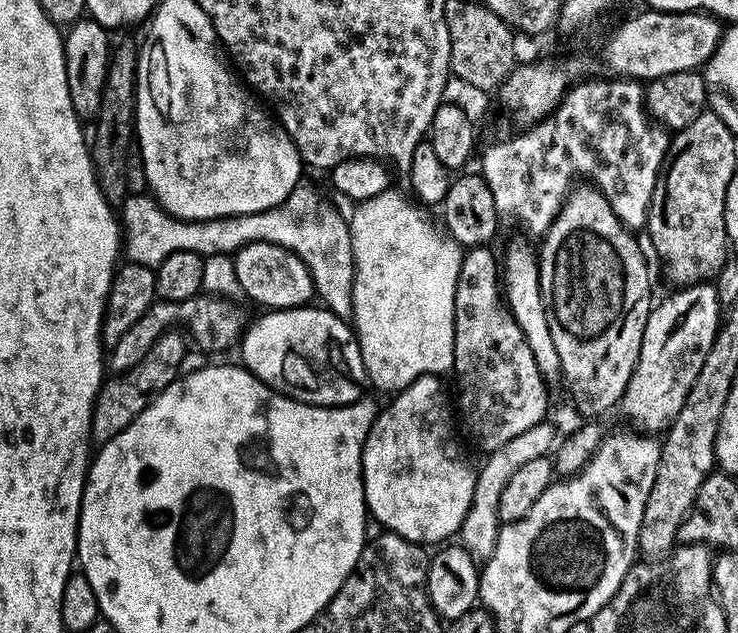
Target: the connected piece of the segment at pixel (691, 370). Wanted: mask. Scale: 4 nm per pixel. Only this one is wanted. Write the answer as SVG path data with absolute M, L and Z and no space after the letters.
M715 283L690 284L681 287L673 296L657 303L648 315L646 330L642 334L640 357L634 374L624 391L618 408L633 420L637 429L648 434L660 434L678 418L706 354L716 337L722 319L722 304L716 297Z

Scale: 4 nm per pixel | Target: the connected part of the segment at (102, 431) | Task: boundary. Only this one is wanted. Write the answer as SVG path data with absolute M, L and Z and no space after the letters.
M180 330L165 332L152 343L152 349L146 358L142 358L142 362L138 362L138 366L105 379L100 385L92 411L93 441L103 442L126 430L126 426L130 426L130 422L134 422L134 418L138 418L138 414L142 414L142 410L146 410L146 406L150 406L150 402L154 402L154 398L158 398L158 394L162 394L162 390L166 390L166 386L170 386L181 375L189 344L186 336L184 341L183 335L185 333Z

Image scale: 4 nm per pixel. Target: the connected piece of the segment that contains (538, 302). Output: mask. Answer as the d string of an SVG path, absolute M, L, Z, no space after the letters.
M512 240L504 248L502 256L502 292L506 297L508 311L524 331L524 341L538 362L538 370L546 378L560 376L558 350L554 350L554 338L550 338L550 322L546 322L546 310L540 293L540 261L535 247L530 248L520 240Z

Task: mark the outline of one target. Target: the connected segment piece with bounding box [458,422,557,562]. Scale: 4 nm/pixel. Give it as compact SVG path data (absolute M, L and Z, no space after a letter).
M545 422L526 430L526 434L518 434L518 438L506 442L506 446L491 452L485 459L488 461L482 466L479 465L474 486L474 498L470 502L470 510L466 510L466 518L458 533L459 543L471 556L475 556L477 561L487 560L496 545L501 525L498 518L498 498L502 494L503 488L506 487L506 482L510 482L510 474L514 474L514 470L518 470L518 466L522 466L526 462L534 462L534 458L548 456L553 451L557 440L556 432L550 424Z

